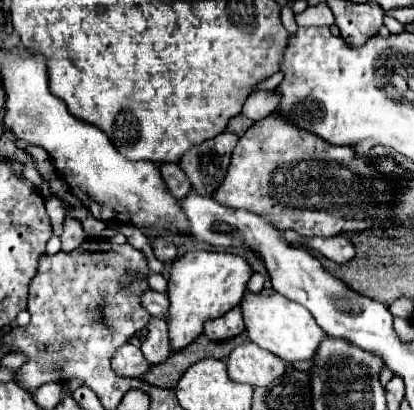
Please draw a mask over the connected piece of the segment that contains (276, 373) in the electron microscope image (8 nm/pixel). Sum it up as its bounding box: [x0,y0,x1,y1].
[226,341,286,387]

